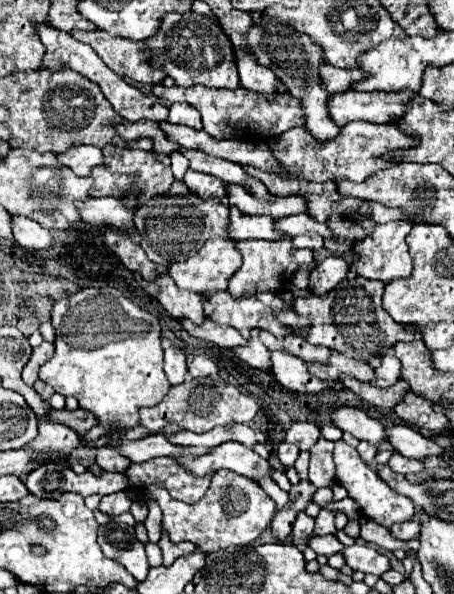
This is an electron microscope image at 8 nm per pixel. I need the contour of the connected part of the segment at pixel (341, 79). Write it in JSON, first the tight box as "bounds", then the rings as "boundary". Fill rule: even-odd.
{"bounds":[319,64,363,94],"boundary":[[[321,64],[319,66],[319,78],[321,78],[321,84],[329,90],[329,94],[333,92],[341,92],[341,90],[349,90],[349,86],[357,80],[363,78],[361,70],[341,70],[341,68],[335,68],[335,66],[329,66],[329,64]]]}

